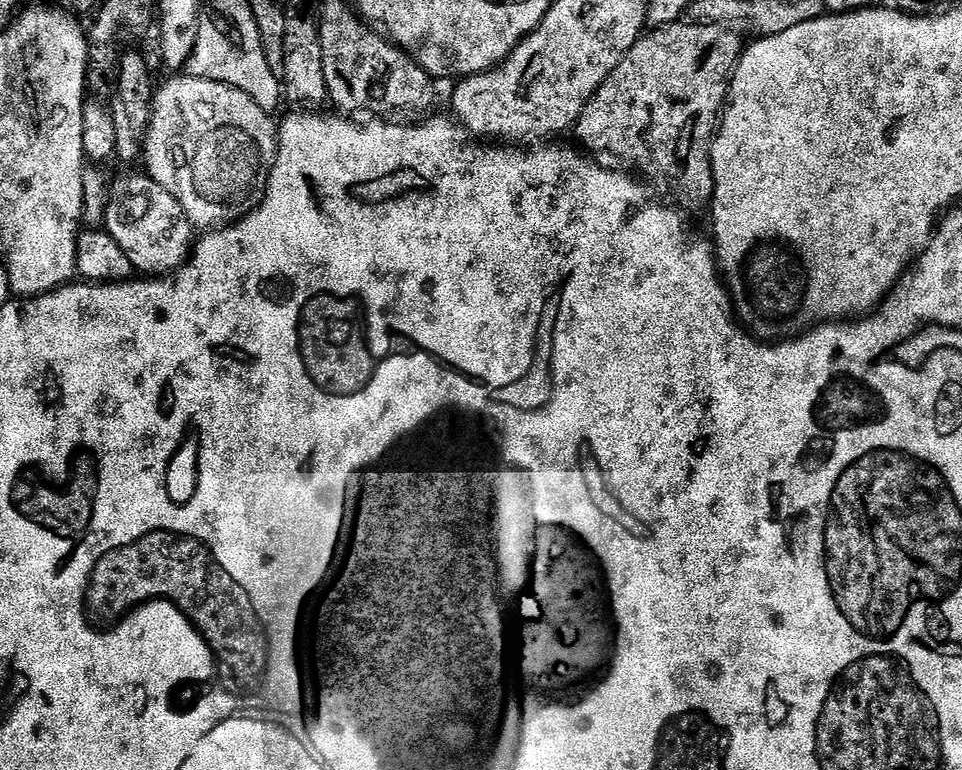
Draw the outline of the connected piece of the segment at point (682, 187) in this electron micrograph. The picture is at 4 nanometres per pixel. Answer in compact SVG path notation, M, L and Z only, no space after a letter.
M677 22L667 24L664 28L652 28L647 34L641 35L640 40L622 58L620 65L612 71L602 82L602 86L592 96L592 100L582 110L578 123L575 125L574 133L581 149L589 153L605 152L608 156L613 156L616 160L625 160L628 164L633 164L637 168L637 173L645 172L648 176L653 176L656 180L672 180L672 184L689 200L692 204L707 205L712 198L714 190L714 178L712 177L712 138L718 127L718 121L722 115L722 109L730 96L730 81L732 71L736 69L736 63L740 60L742 51L742 39L739 31L725 28L722 24L698 24L695 22Z

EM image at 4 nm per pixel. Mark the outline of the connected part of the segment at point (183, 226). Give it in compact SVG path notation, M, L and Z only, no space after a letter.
M128 172L107 185L103 227L112 235L114 242L122 246L137 273L159 278L175 272L189 259L194 242L193 229L186 223L178 198L174 198L170 190L158 186L151 176L140 172Z

